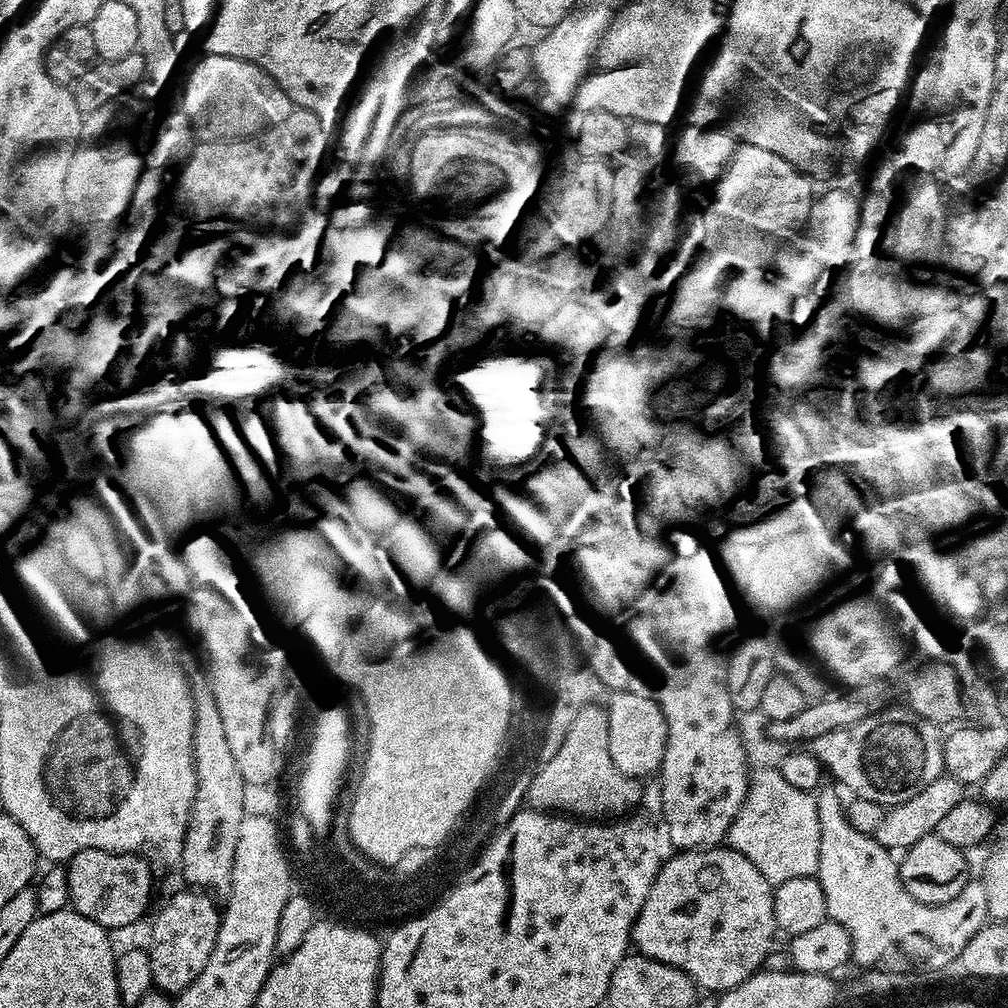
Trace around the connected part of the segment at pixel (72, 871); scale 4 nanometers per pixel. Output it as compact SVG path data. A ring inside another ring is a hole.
M97 848L74 853L66 864L71 911L109 930L134 923L152 900L152 868L143 859L143 855L135 852L107 852Z

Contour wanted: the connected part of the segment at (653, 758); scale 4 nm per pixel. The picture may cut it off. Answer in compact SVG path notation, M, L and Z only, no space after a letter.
M612 692L606 700L610 722L610 758L622 774L633 778L645 778L659 769L666 750L666 718L662 710L650 698L642 694Z

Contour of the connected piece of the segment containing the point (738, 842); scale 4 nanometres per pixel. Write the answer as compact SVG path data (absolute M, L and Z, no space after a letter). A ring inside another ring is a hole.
M777 767L760 768L757 772L755 769L748 782L748 793L730 826L726 840L733 850L748 858L773 886L790 878L816 876L820 849L816 797L812 792L803 792L790 786L789 782L782 778Z

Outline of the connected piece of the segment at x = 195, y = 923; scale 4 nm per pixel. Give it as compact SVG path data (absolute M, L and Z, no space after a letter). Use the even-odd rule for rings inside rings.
M203 890L176 892L160 908L152 920L152 933L148 936L146 951L150 958L152 983L159 991L179 994L202 974L210 954L214 954L214 942L218 942L221 909L217 901Z

